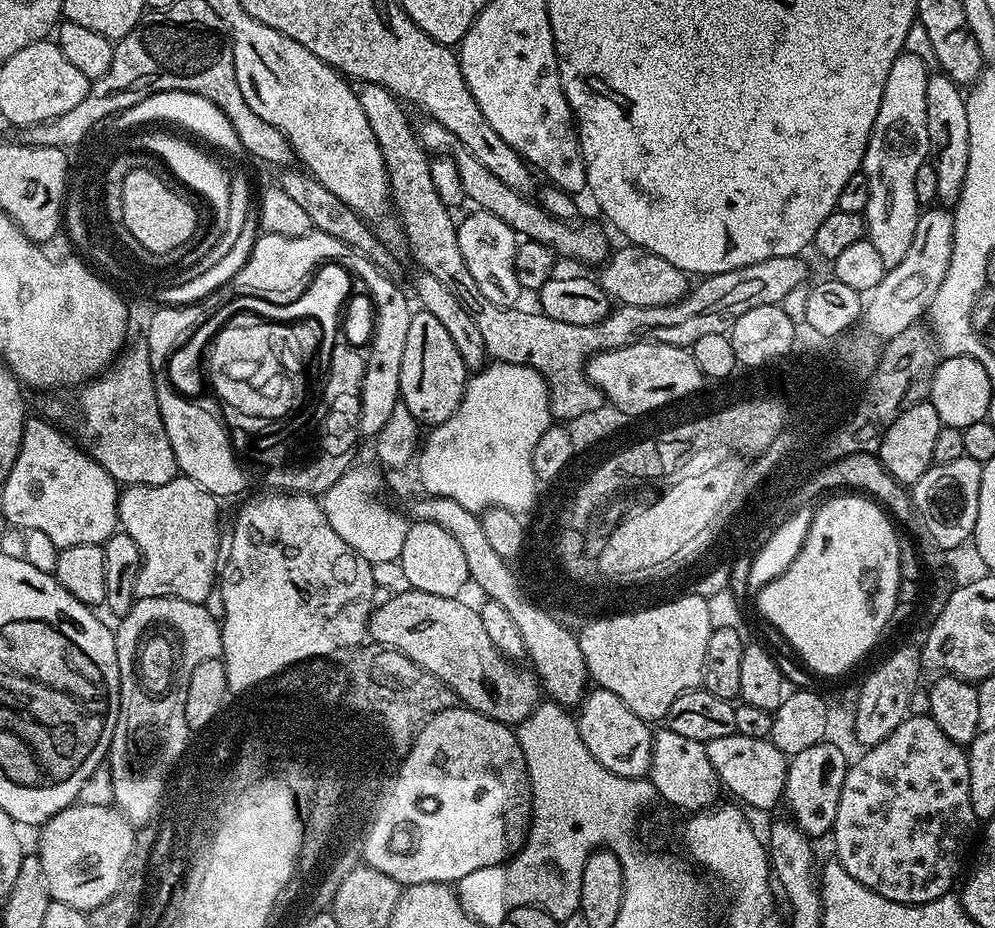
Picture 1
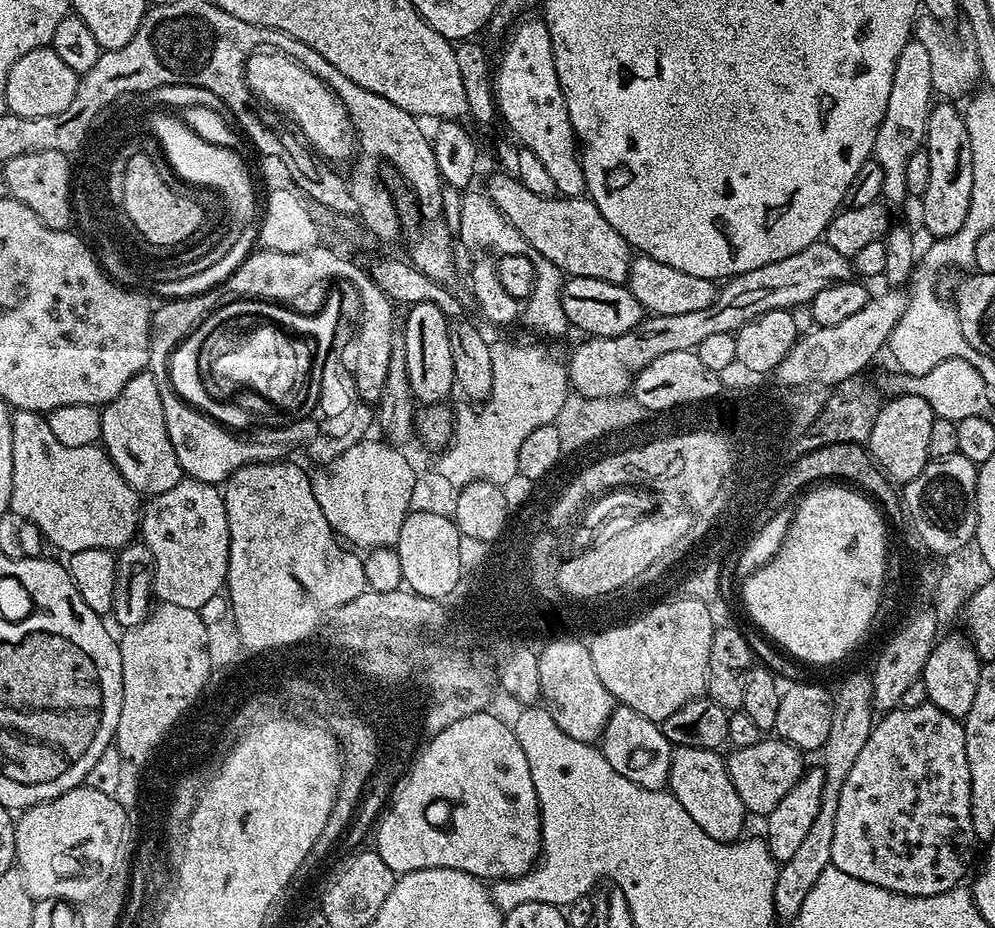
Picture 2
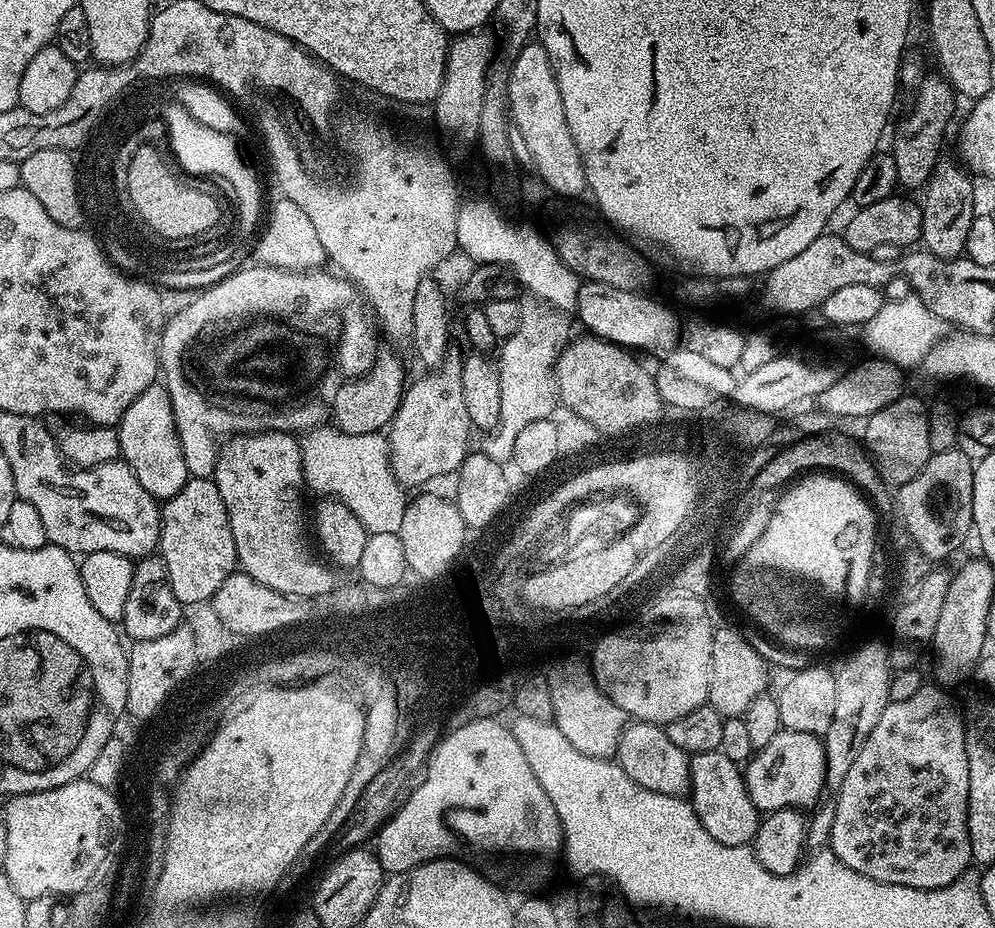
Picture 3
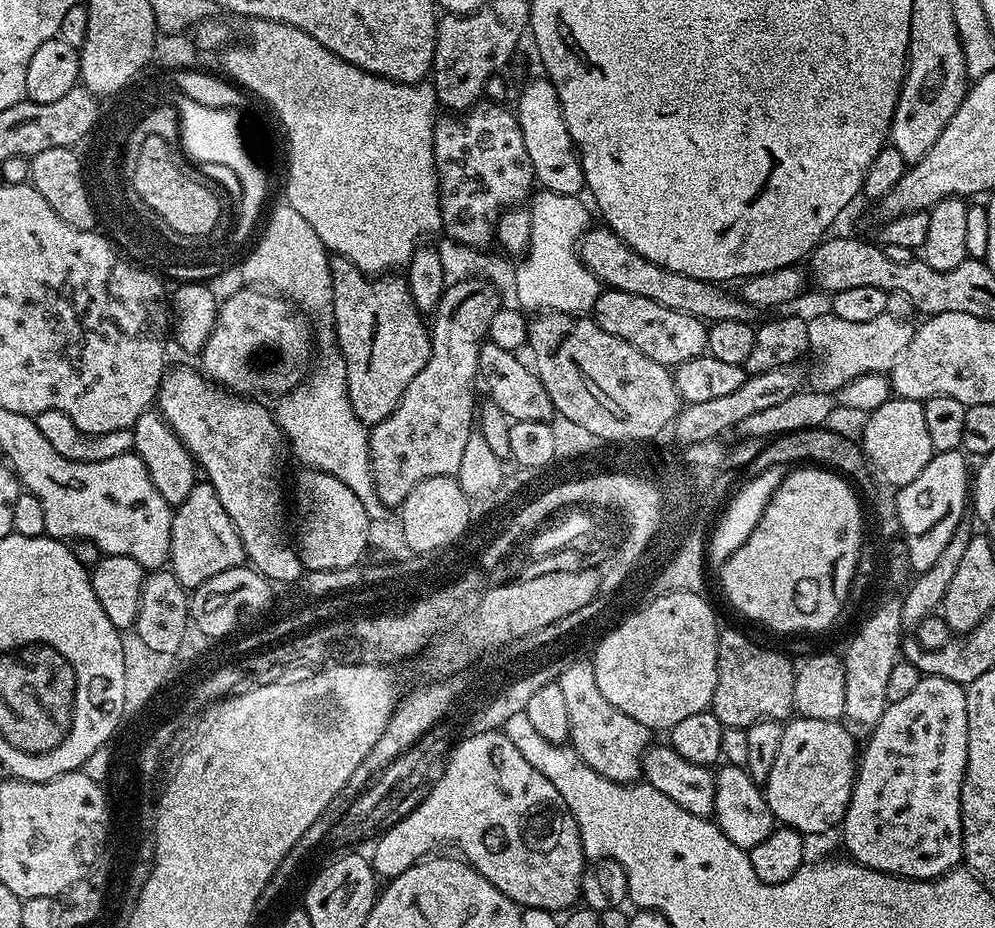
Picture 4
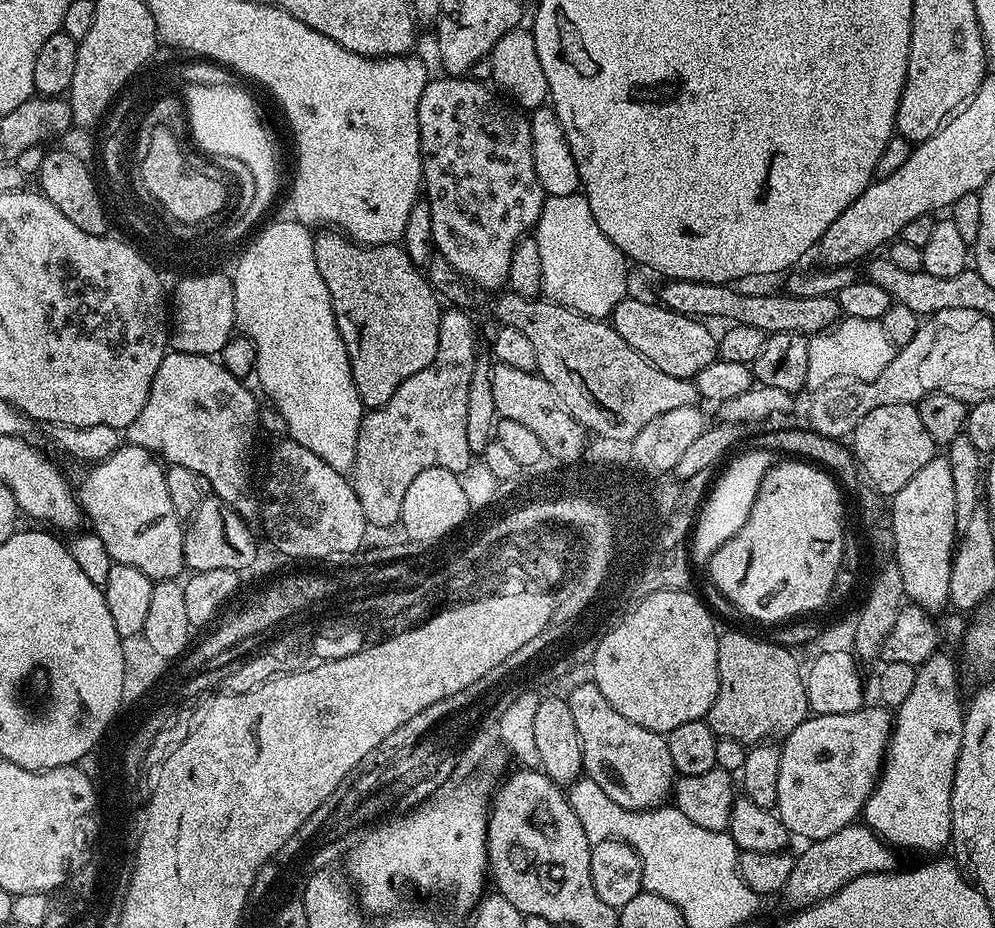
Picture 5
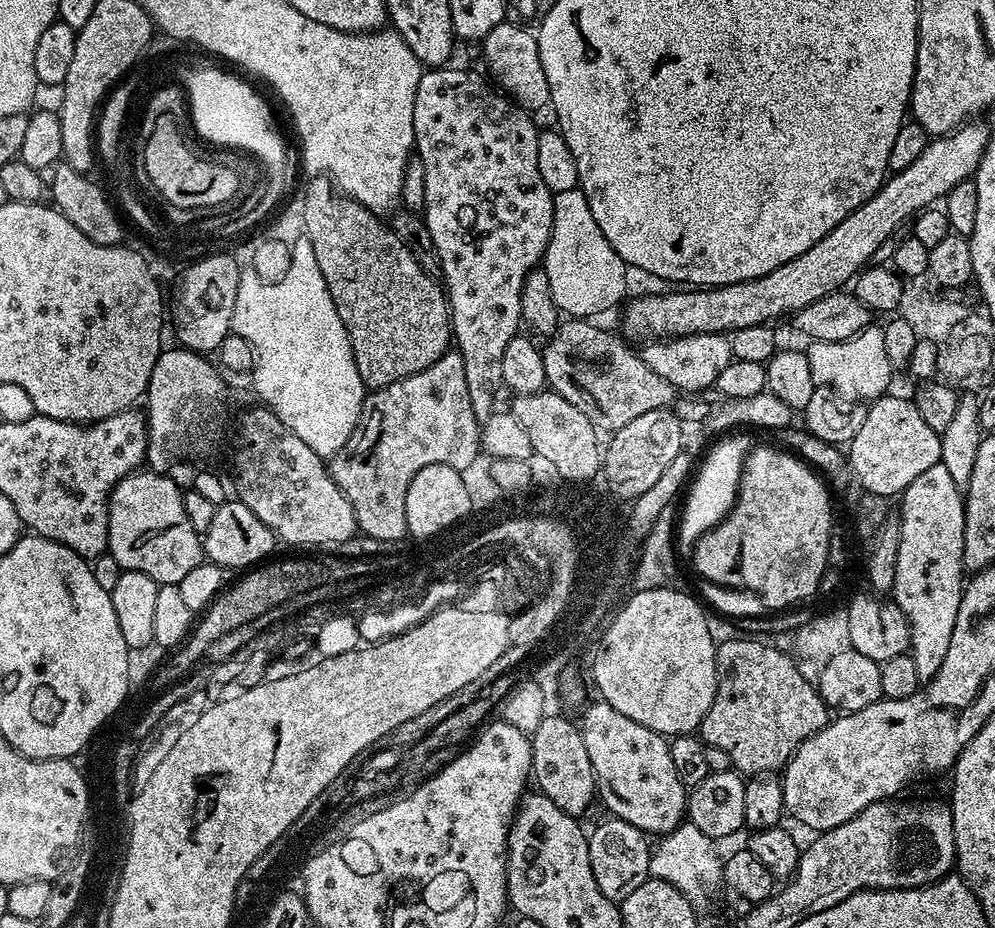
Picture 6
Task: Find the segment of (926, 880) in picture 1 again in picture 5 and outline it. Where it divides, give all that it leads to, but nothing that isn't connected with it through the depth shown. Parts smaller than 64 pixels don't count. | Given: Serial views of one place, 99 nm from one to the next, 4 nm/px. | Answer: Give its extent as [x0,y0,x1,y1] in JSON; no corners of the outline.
[862,650,965,854]

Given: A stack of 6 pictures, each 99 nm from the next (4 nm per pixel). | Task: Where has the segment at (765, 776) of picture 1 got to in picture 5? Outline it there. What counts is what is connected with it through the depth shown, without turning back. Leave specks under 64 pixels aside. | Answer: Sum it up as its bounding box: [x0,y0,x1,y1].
[774,706,894,842]

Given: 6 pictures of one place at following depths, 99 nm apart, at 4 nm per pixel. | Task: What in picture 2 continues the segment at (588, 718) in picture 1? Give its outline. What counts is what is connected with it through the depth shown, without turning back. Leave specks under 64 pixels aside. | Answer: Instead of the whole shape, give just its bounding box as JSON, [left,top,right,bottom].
[598,706,674,790]

